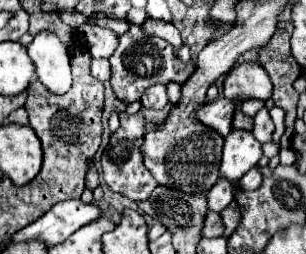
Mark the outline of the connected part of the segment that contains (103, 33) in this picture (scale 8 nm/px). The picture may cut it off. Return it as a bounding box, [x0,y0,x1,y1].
[80,22,118,58]

